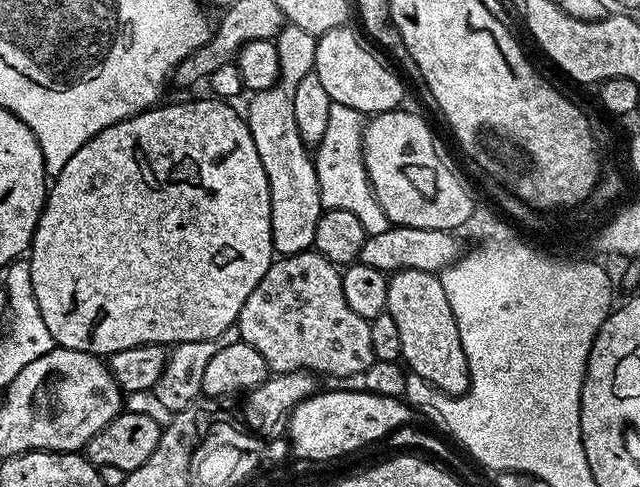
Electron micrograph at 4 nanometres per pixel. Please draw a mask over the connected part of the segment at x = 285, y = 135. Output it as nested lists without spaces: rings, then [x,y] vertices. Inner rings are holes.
[[[287,23],[275,41],[279,78],[274,86],[251,95],[246,119],[270,186],[273,251],[280,256],[292,256],[294,253],[307,252],[314,246],[318,218],[324,211],[315,161],[298,132],[294,113],[294,97],[298,85],[316,67],[314,57],[317,53],[317,37],[301,27]]]

